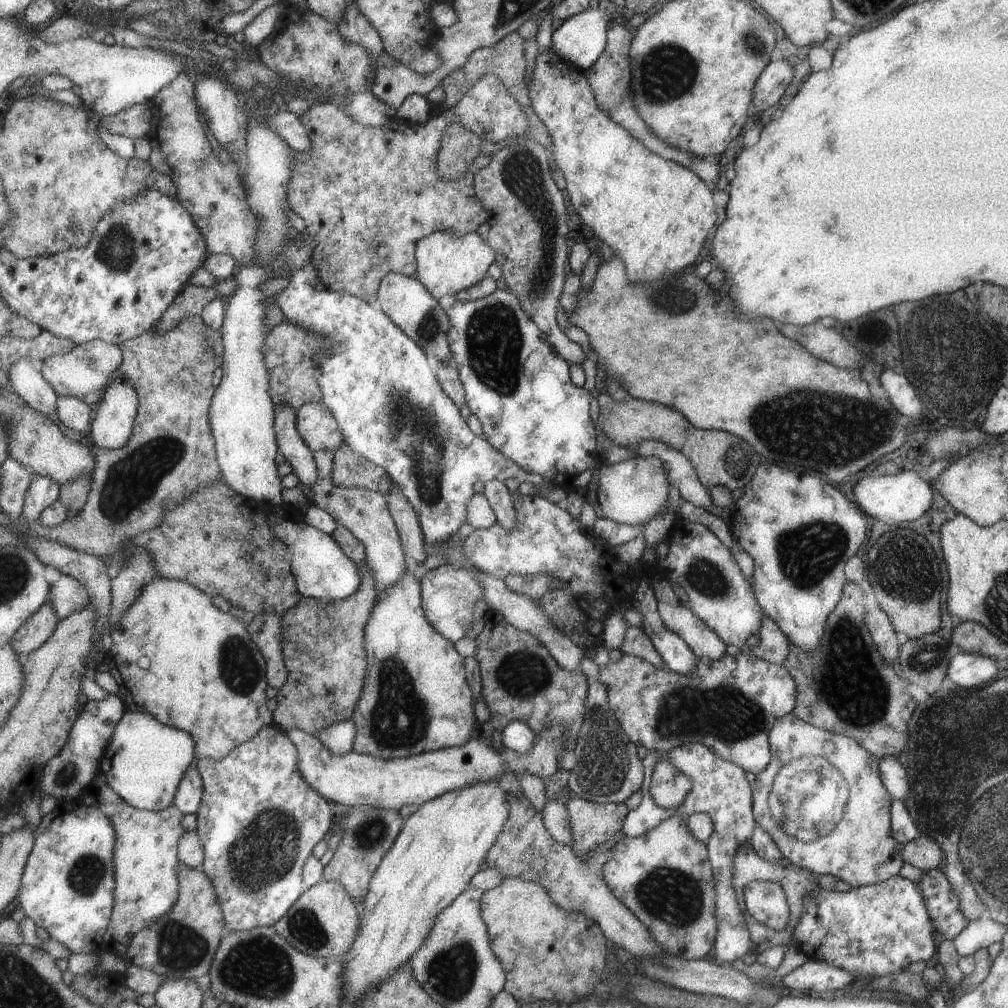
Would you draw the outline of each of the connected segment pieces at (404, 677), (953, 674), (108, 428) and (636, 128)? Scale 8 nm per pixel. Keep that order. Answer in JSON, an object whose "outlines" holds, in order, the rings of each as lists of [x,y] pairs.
{"outlines":[[[[408,563],[403,578],[383,590],[373,604],[363,632],[366,675],[361,696],[355,702],[355,710],[349,720],[357,726],[352,751],[381,759],[405,758],[439,748],[461,746],[478,733],[480,727],[465,679],[464,659],[457,654],[453,643],[427,623],[422,610],[420,582],[415,580],[413,568]]],[[[959,651],[950,658],[947,666],[947,678],[961,688],[973,688],[991,683],[991,679],[1004,666],[1002,661],[989,656]]],[[[125,376],[119,377],[117,380],[110,382],[105,398],[95,408],[96,420],[92,426],[92,439],[96,448],[107,448],[107,450],[119,450],[123,448],[127,442],[130,442],[133,436],[133,430],[139,415],[139,396],[135,386],[131,384]]],[[[613,24],[609,30],[607,30],[607,45],[606,50],[602,51],[602,54],[595,65],[591,66],[584,75],[587,79],[587,84],[591,88],[595,97],[595,102],[598,103],[599,110],[602,110],[613,120],[613,122],[621,122],[623,128],[629,130],[631,136],[639,139],[643,146],[649,148],[654,154],[661,156],[667,161],[677,162],[683,167],[687,167],[693,171],[698,178],[701,178],[703,182],[715,183],[717,176],[719,176],[719,170],[717,170],[717,164],[715,162],[707,162],[705,157],[699,157],[693,154],[683,152],[669,146],[657,138],[653,132],[649,129],[649,126],[643,122],[643,118],[635,110],[633,104],[634,98],[630,88],[631,68],[630,68],[630,48],[631,40],[633,40],[632,29],[620,24]]]]}

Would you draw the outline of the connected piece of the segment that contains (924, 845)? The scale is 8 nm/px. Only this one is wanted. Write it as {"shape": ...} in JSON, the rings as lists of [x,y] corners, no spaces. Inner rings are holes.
{"shape":[[[920,835],[903,845],[903,863],[923,871],[937,869],[943,860],[943,850],[939,843],[929,836]]]}

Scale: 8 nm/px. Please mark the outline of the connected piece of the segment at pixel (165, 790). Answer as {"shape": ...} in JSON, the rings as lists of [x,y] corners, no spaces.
{"shape":[[[130,712],[121,718],[112,742],[101,762],[101,769],[115,792],[131,806],[161,811],[174,804],[187,770],[196,765],[193,734],[161,724],[149,712]]]}

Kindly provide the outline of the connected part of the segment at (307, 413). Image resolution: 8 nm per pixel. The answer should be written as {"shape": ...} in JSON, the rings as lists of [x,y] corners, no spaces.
{"shape":[[[308,403],[298,410],[297,425],[305,443],[313,450],[332,450],[335,452],[342,444],[342,432],[338,422],[321,403]]]}

